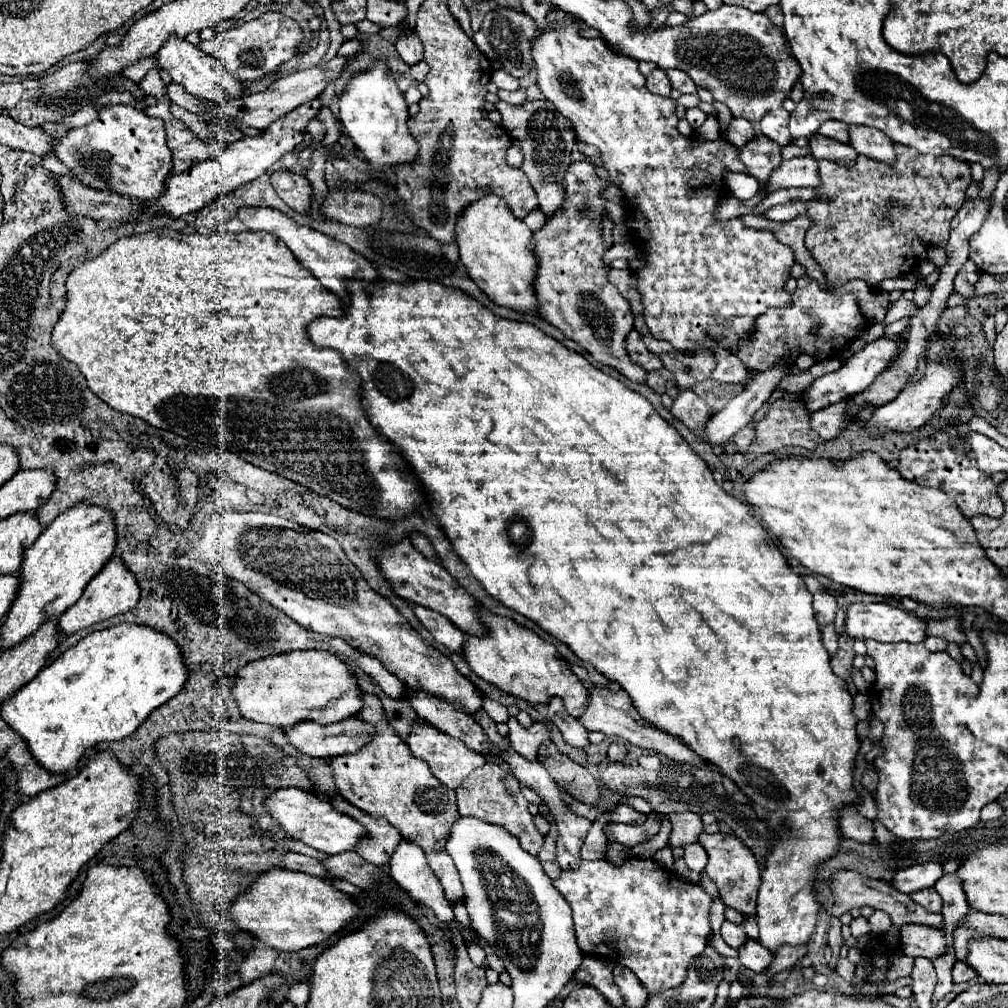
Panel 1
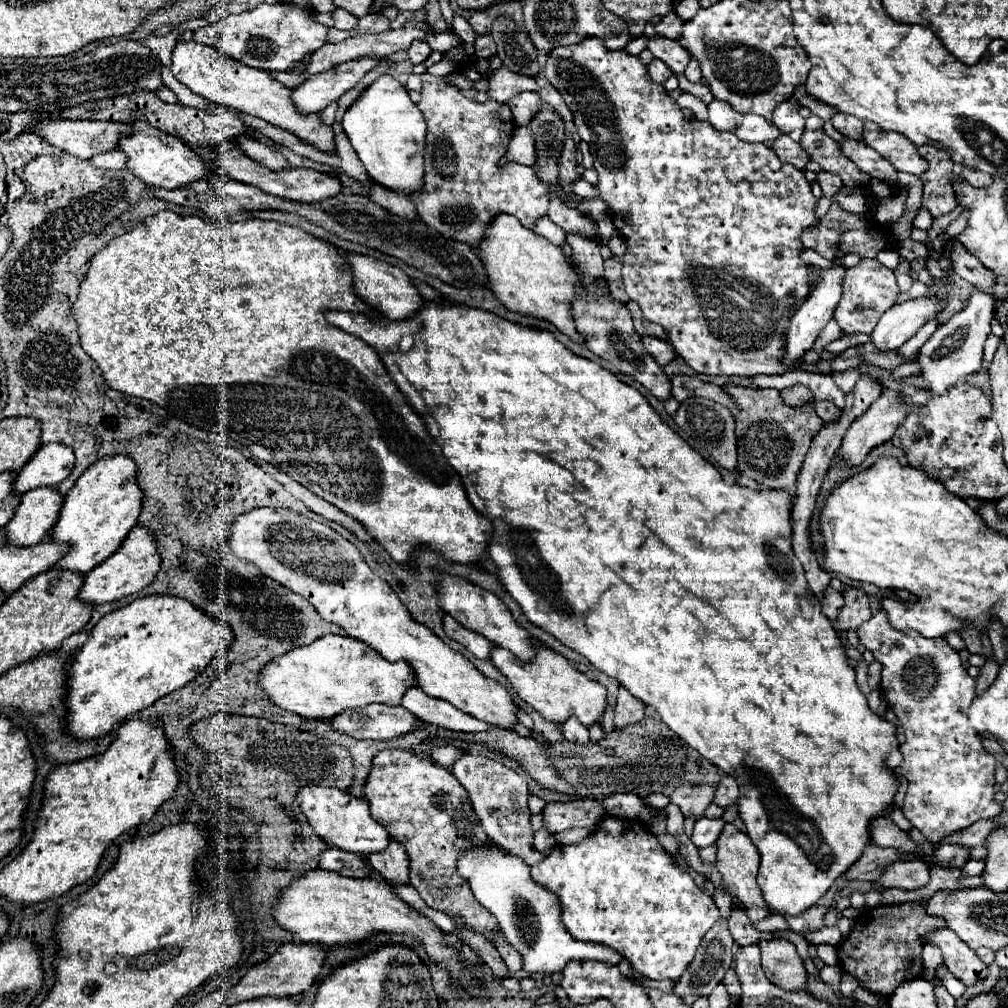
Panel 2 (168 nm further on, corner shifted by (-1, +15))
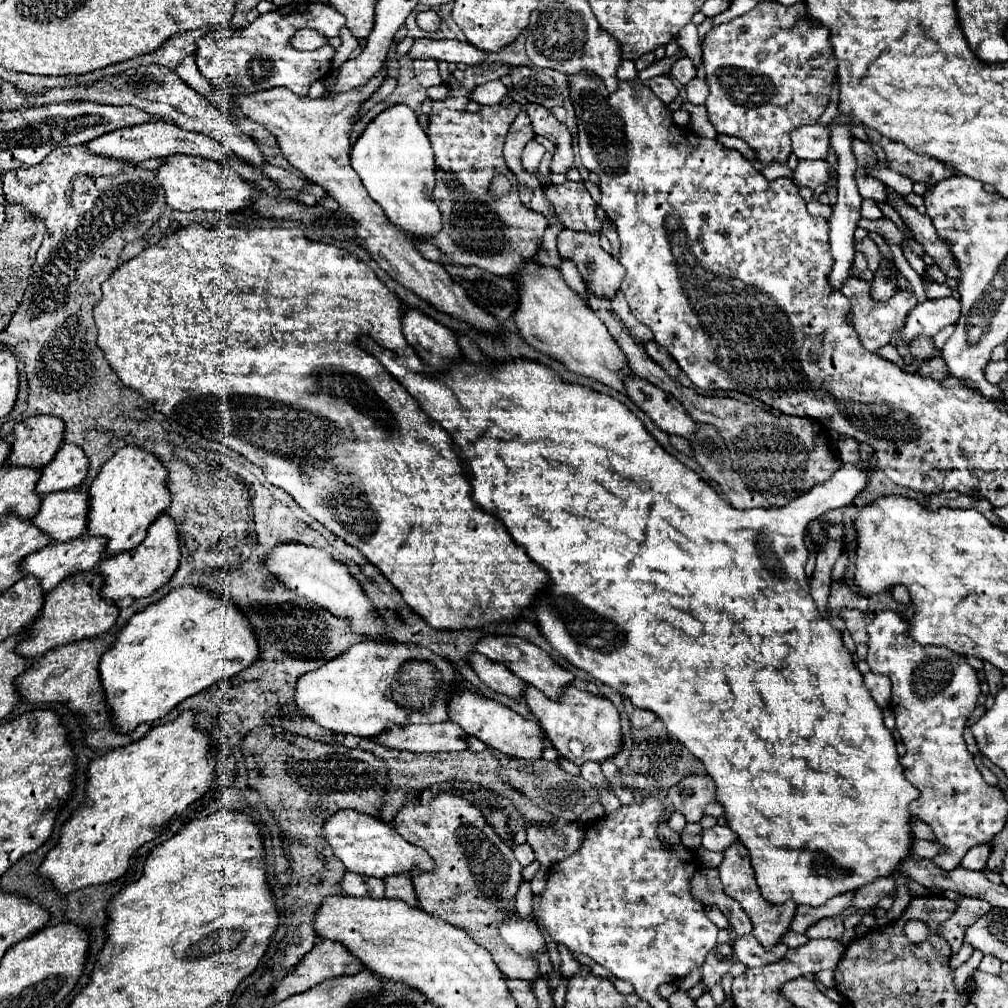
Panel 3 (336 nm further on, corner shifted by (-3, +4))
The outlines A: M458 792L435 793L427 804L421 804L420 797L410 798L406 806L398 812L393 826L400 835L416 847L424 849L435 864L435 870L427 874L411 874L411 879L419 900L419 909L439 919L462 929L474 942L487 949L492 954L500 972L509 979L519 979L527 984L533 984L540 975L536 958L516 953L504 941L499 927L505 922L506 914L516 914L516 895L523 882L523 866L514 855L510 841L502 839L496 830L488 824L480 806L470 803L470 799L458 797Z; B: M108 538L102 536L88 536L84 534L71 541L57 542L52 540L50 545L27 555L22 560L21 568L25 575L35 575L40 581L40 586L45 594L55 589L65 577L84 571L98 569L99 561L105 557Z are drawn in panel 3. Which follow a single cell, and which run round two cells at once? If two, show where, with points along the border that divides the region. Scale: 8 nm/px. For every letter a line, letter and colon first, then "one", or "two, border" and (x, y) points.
A: one
B: one

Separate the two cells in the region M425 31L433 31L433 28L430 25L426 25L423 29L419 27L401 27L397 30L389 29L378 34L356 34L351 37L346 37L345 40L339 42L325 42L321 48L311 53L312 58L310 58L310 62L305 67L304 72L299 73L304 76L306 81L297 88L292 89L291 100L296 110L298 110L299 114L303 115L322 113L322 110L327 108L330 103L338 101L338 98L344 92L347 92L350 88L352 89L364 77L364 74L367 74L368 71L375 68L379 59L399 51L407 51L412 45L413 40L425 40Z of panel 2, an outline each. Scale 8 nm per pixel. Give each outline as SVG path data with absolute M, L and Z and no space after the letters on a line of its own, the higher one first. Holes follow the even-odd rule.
M426 25L423 29L419 27L401 27L397 30L389 29L378 34L356 34L346 37L345 40L339 42L327 41L321 48L311 53L310 62L305 67L304 72L300 72L306 80L313 79L313 76L322 75L332 68L340 66L340 64L349 63L351 60L365 59L365 57L373 57L381 59L389 54L399 51L407 51L412 45L412 41L416 39L425 40L425 31L433 31L430 25Z
M379 59L351 60L340 64L322 75L313 76L297 88L292 89L291 100L299 114L309 115L322 113L330 103L338 101L340 96L352 89L364 74L377 66Z

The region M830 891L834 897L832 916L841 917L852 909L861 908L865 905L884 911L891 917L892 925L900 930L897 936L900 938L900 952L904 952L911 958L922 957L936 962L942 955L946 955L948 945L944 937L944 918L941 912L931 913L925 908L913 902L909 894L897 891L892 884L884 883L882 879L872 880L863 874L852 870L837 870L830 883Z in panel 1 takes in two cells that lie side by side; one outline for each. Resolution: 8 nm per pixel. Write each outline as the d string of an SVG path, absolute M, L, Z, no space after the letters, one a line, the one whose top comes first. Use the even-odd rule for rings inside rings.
M837 870L830 883L830 891L832 891L835 901L832 905L832 916L837 918L844 913L851 912L852 909L868 905L874 910L881 909L887 913L893 921L892 925L898 929L903 928L905 924L927 924L927 927L944 930L944 918L941 912L931 913L931 911L925 910L921 905L913 902L909 894L897 891L892 884L884 883L882 879L872 880L852 870Z
M905 924L900 928L900 952L911 958L922 957L936 962L946 955L948 945L944 931L927 927L927 924Z

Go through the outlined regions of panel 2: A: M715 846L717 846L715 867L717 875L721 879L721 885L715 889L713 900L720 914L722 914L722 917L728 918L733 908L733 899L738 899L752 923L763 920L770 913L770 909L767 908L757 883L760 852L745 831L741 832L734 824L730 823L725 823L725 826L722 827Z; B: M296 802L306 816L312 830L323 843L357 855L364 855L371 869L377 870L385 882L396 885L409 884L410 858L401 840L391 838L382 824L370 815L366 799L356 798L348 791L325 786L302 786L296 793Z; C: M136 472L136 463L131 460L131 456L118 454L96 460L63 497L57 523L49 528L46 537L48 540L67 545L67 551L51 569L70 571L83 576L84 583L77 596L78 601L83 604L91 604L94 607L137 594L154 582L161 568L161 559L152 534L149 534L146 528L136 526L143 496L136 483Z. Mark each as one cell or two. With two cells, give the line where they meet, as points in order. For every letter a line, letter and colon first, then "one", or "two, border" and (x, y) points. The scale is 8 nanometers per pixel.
A: one
B: two, border (391, 838), (382, 851), (372, 851), (367, 857)
C: two, border (135, 525), (127, 532), (120, 545), (107, 558), (92, 567), (83, 577)

